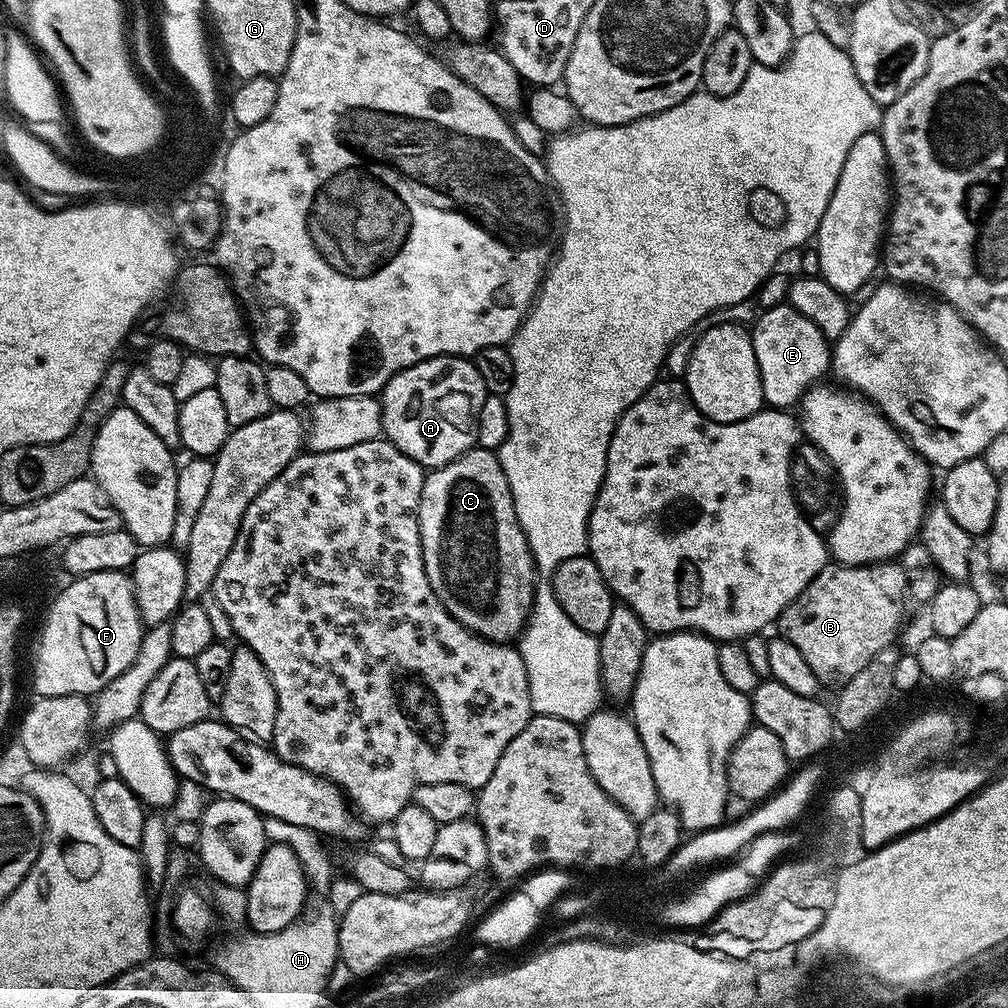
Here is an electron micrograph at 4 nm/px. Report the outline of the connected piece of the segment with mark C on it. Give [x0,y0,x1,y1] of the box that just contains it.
[418,446,538,644]

